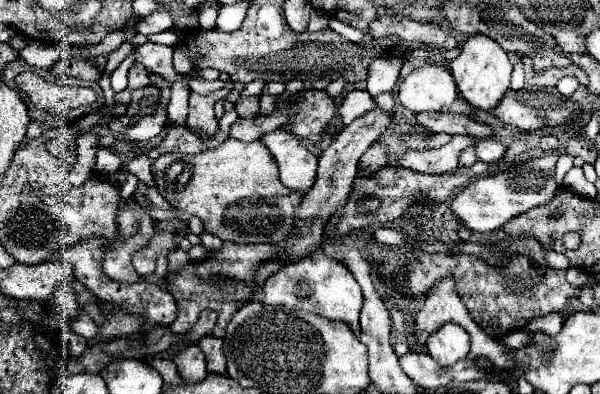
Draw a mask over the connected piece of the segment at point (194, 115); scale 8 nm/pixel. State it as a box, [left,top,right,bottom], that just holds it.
[187,81,233,131]

